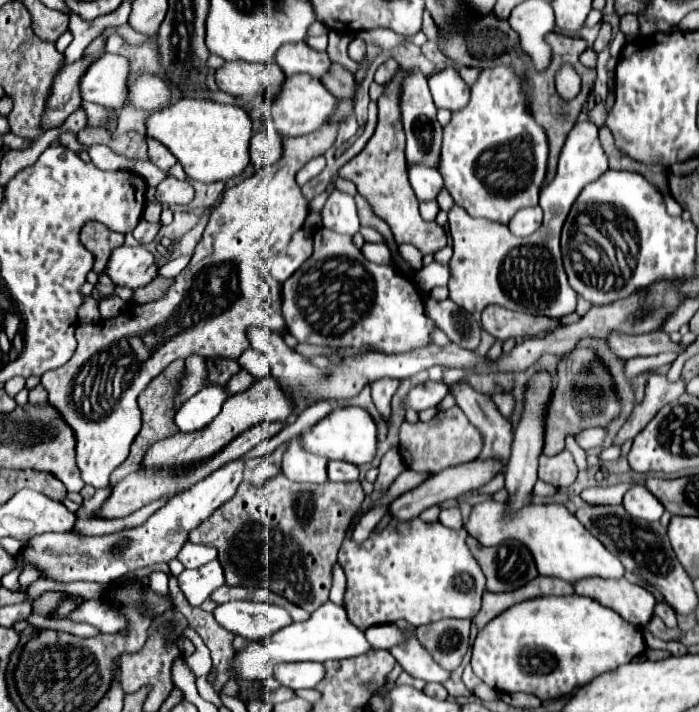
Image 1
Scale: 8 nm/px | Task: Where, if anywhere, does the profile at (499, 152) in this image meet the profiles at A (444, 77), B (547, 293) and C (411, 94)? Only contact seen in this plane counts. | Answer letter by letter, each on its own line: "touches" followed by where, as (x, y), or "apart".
A: touches (467, 104)
B: touches (479, 217)
C: touches (441, 147)

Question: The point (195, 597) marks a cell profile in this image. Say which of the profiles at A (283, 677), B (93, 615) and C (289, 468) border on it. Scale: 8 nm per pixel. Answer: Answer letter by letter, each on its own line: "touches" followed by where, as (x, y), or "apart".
A: apart
B: apart
C: apart

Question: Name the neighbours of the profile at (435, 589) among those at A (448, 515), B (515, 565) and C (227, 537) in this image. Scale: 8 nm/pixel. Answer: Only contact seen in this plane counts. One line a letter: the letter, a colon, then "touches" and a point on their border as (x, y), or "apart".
A: touches (448, 527)
B: touches (476, 562)
C: touches (339, 549)

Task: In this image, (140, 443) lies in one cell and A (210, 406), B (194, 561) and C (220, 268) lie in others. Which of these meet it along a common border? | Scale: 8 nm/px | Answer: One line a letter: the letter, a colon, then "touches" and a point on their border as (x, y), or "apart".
A: touches (175, 422)
B: apart
C: touches (140, 418)

